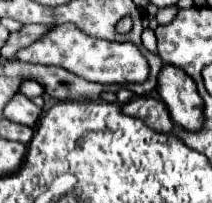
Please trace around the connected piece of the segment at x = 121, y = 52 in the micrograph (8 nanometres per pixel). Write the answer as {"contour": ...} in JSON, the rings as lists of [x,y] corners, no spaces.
{"contour":[[[56,25],[46,37],[22,49],[16,59],[24,62],[64,67],[96,83],[142,83],[148,77],[148,63],[132,43],[112,43],[84,35],[76,25]]]}

